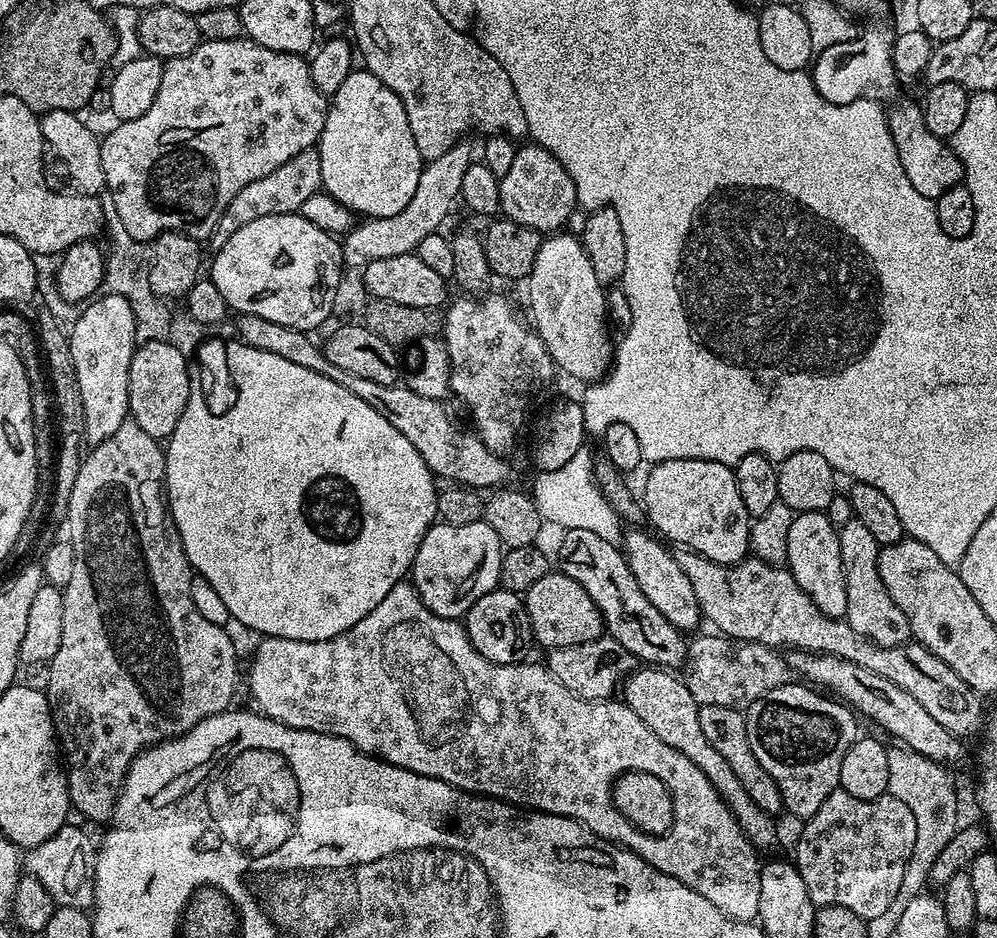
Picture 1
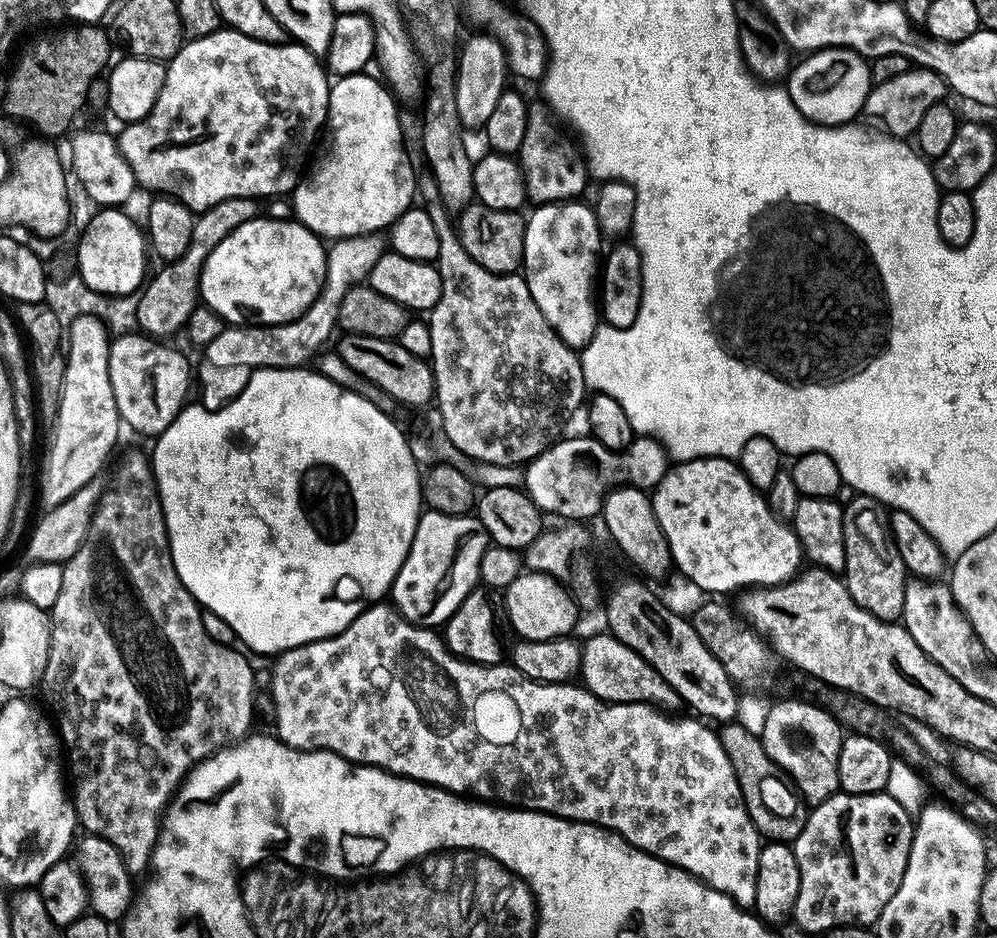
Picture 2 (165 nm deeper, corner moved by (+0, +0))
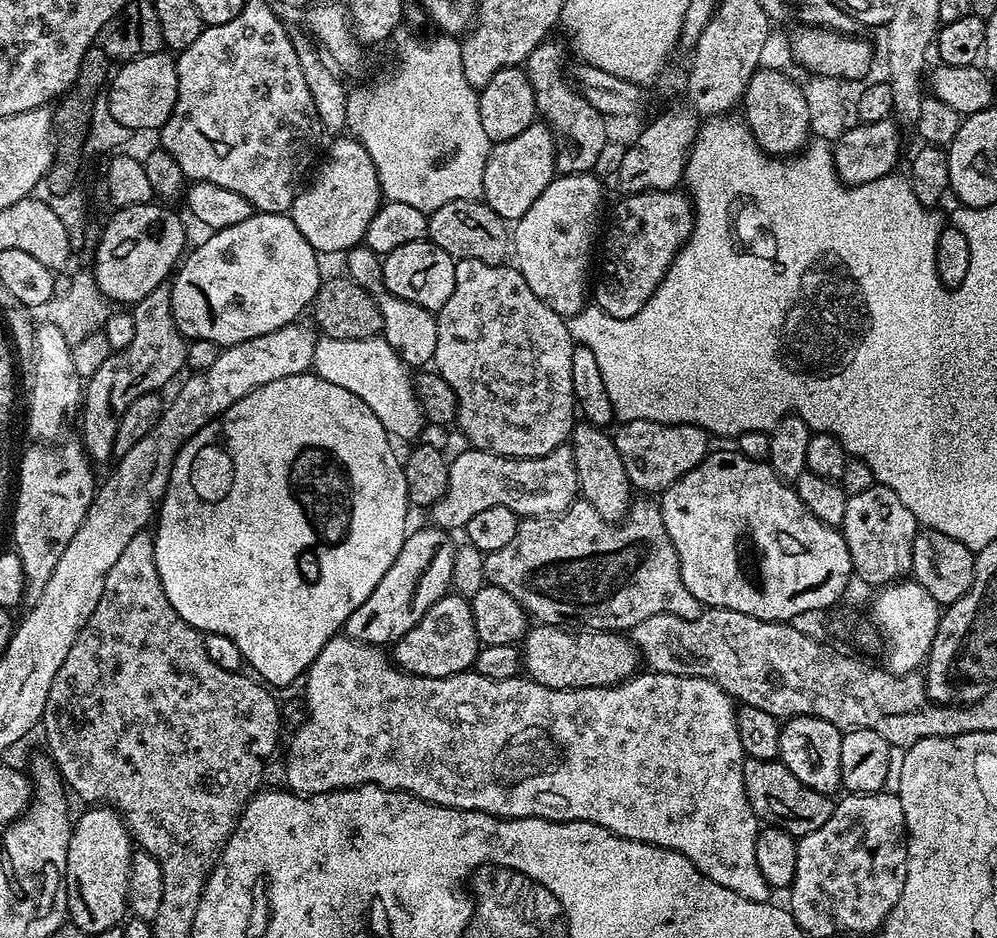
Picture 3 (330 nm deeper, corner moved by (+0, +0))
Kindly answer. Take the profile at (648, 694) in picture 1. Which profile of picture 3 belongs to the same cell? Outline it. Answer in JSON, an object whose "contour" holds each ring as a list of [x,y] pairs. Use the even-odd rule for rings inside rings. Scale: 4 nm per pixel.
{"contour":[[[536,624],[529,627],[522,641],[522,668],[527,679],[554,690],[610,688],[623,680],[631,680],[641,664],[640,654],[631,639],[615,632]]]}

